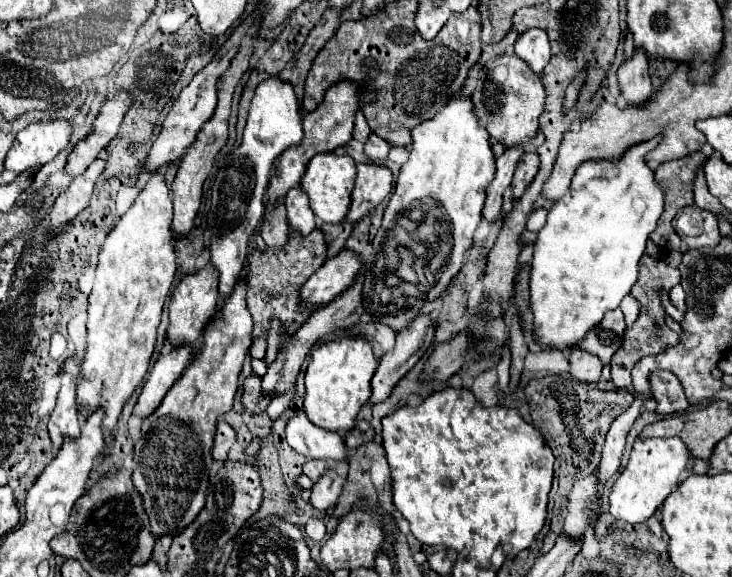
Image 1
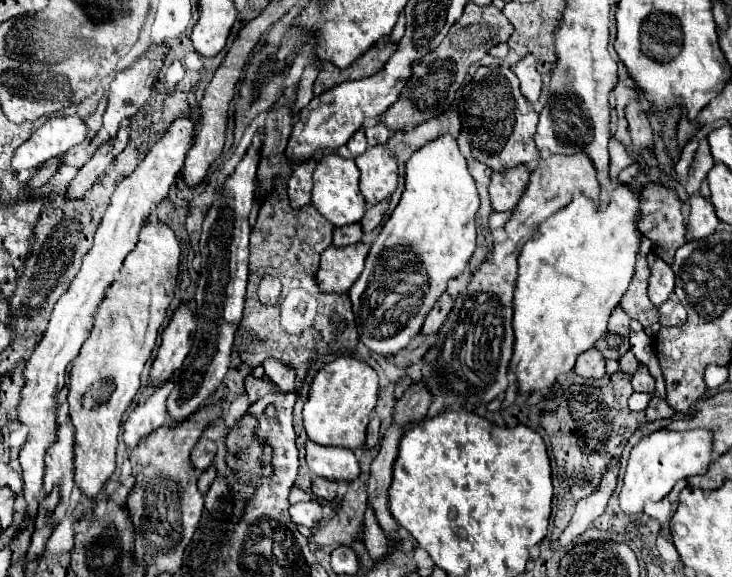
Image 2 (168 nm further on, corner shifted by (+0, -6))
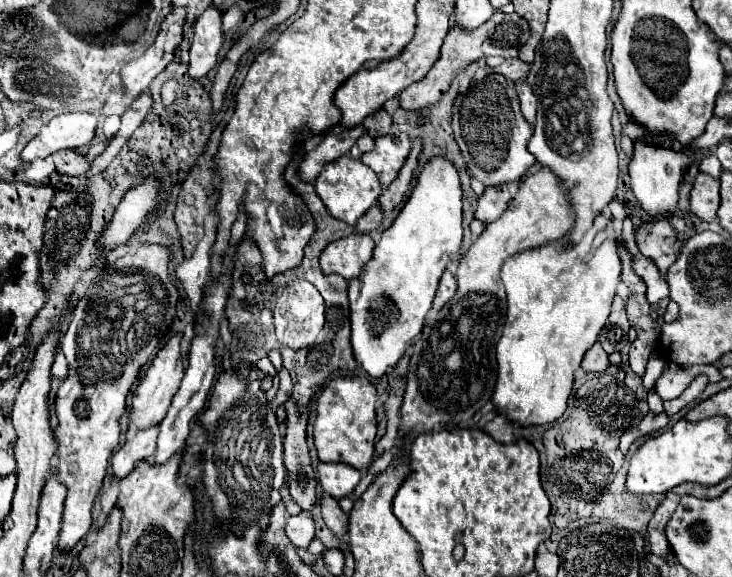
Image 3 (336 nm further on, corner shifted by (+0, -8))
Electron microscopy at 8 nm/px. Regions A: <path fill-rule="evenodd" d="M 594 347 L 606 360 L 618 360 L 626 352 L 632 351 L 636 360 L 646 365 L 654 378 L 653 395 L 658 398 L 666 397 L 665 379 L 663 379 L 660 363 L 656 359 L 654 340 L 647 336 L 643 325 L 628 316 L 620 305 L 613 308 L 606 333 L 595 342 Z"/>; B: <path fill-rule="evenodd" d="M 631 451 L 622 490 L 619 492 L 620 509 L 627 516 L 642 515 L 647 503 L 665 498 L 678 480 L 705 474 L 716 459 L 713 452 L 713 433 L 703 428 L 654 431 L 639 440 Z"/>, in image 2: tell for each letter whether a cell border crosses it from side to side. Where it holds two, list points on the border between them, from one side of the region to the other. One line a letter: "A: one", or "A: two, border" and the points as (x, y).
A: two, border (632, 318), (628, 327), (628, 347), (630, 350)
B: one

